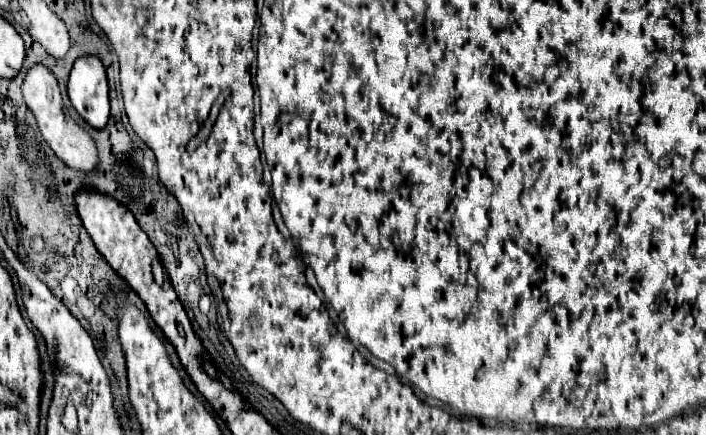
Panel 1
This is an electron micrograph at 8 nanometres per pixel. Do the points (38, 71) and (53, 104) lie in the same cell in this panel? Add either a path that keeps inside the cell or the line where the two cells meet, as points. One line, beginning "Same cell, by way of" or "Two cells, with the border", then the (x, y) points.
Same cell, by way of (51, 107)

